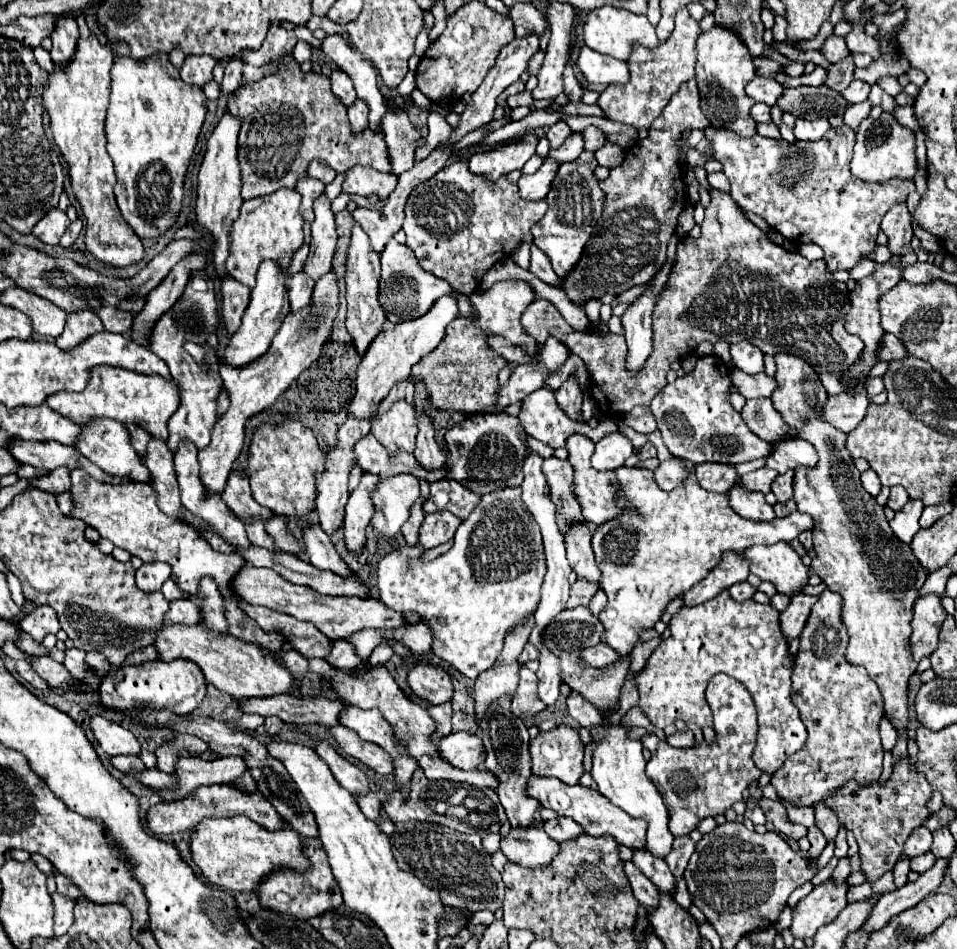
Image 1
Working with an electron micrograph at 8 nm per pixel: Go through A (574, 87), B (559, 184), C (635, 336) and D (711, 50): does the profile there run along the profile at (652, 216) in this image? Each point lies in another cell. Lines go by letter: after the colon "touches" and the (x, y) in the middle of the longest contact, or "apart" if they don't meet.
A: apart
B: touches (580, 256)
C: touches (656, 272)
D: touches (699, 103)

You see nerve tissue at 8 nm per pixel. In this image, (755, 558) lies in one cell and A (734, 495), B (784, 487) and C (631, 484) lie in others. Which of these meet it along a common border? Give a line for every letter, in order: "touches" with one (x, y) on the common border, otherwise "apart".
A: apart
B: apart
C: touches (765, 544)

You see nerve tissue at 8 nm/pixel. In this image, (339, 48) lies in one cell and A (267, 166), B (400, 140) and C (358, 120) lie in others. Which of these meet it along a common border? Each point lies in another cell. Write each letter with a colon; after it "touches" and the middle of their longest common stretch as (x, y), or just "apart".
A: touches (373, 129)
B: touches (383, 115)
C: touches (368, 108)

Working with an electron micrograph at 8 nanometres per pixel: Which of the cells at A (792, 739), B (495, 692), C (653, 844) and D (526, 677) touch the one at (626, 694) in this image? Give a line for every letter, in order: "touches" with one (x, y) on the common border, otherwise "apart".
A: touches (637, 689)
B: apart
C: touches (609, 724)
D: apart

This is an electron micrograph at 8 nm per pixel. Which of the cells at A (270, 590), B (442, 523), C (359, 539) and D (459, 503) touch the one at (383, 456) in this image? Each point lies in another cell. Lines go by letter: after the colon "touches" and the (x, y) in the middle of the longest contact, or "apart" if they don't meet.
A: apart
B: apart
C: touches (373, 473)
D: touches (438, 480)

